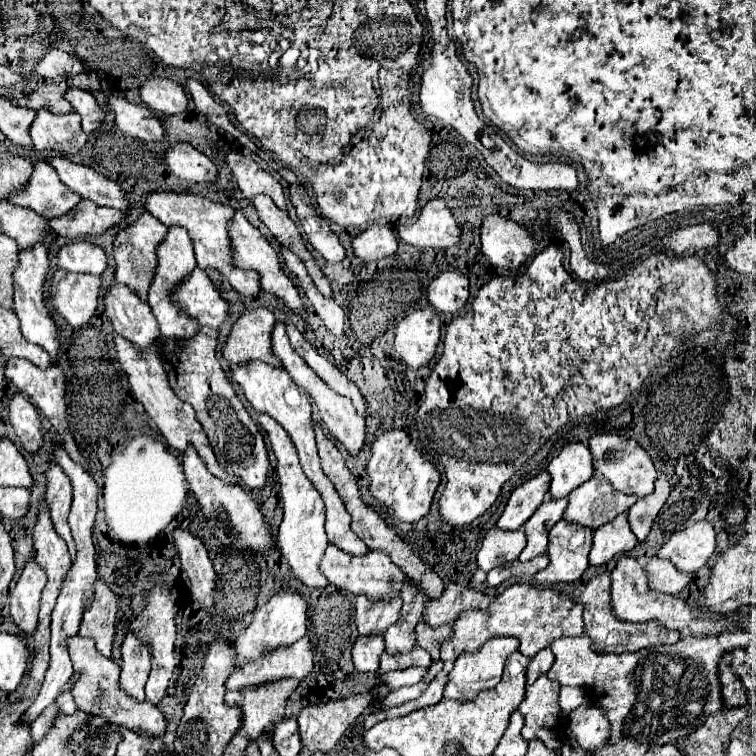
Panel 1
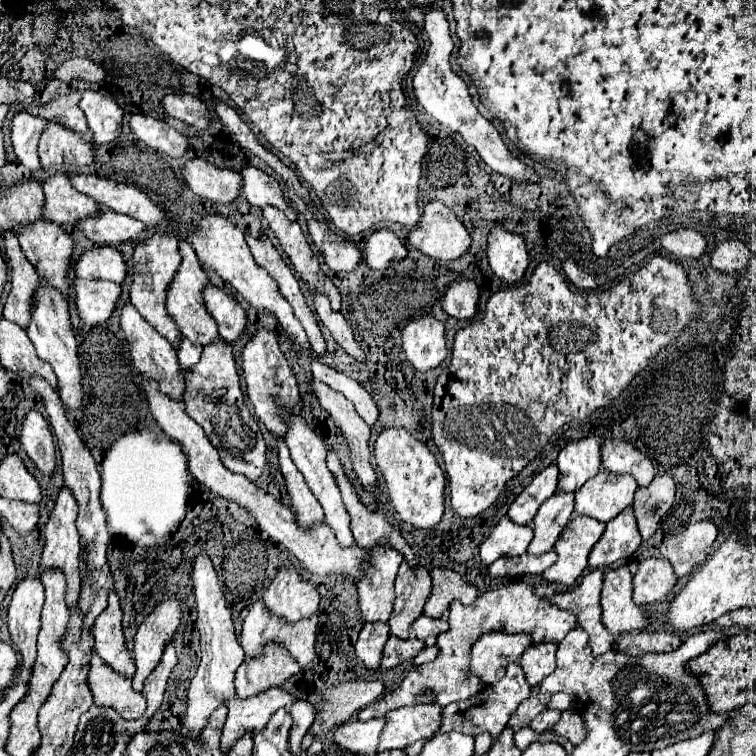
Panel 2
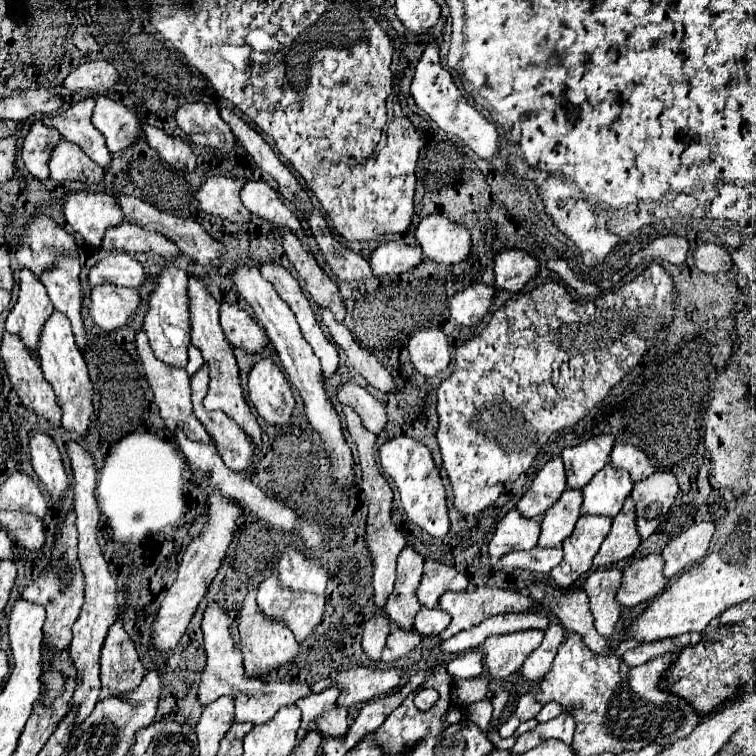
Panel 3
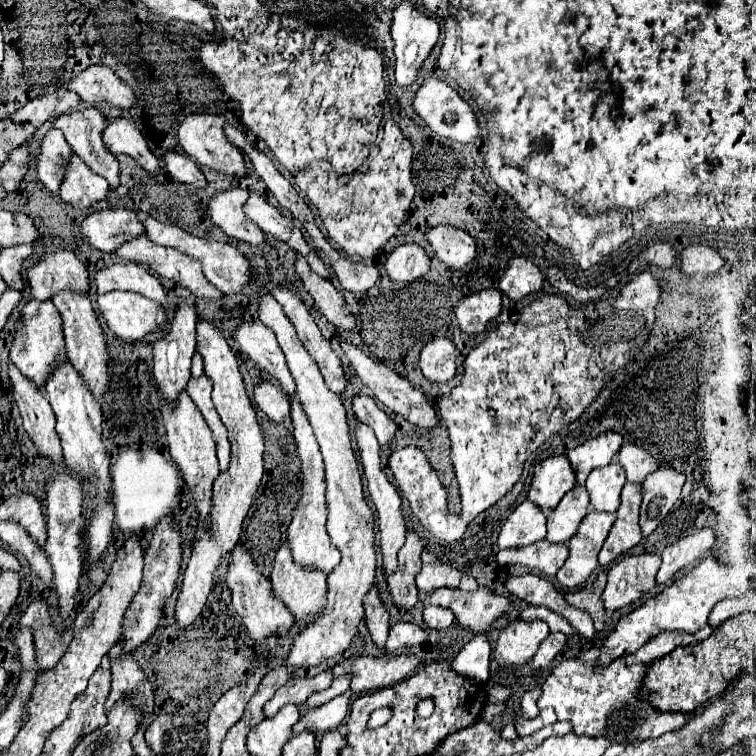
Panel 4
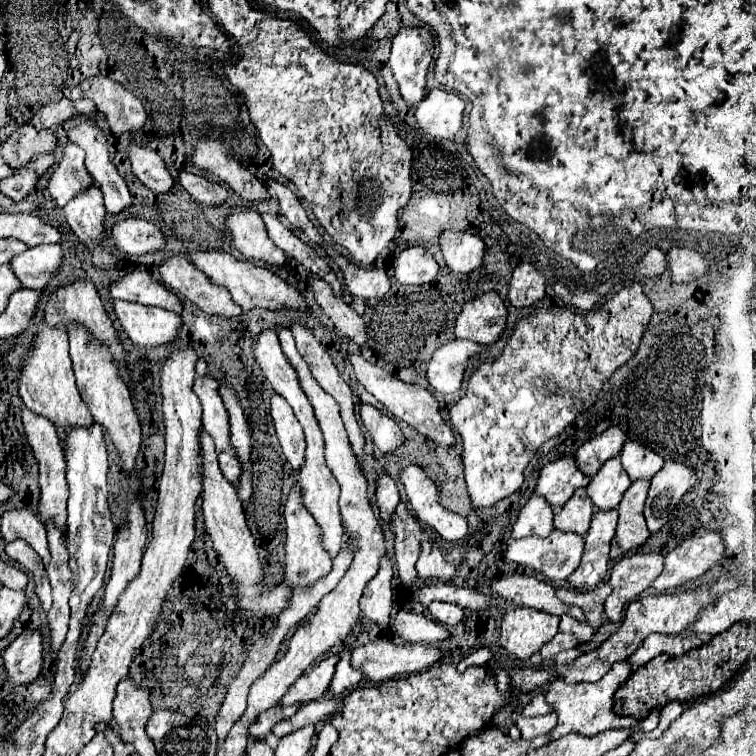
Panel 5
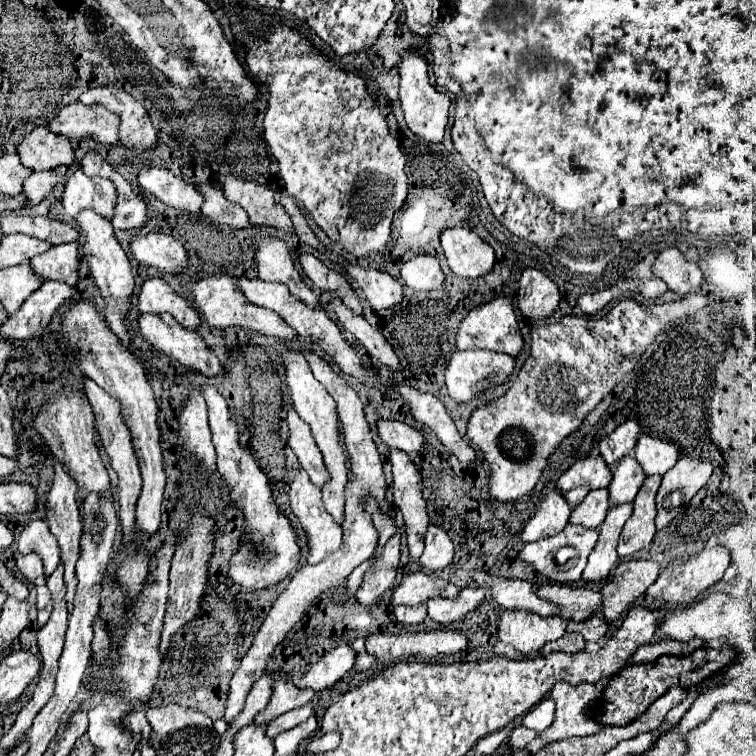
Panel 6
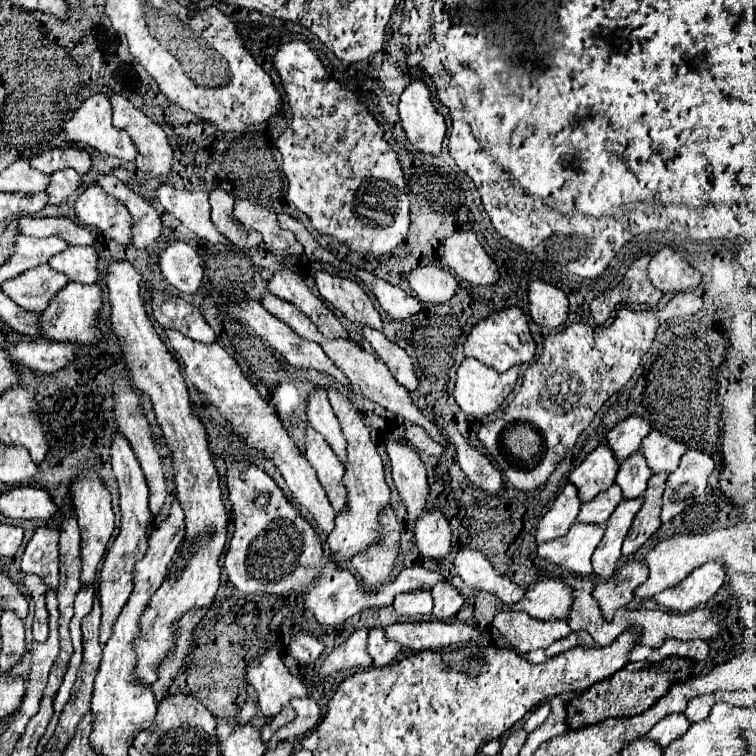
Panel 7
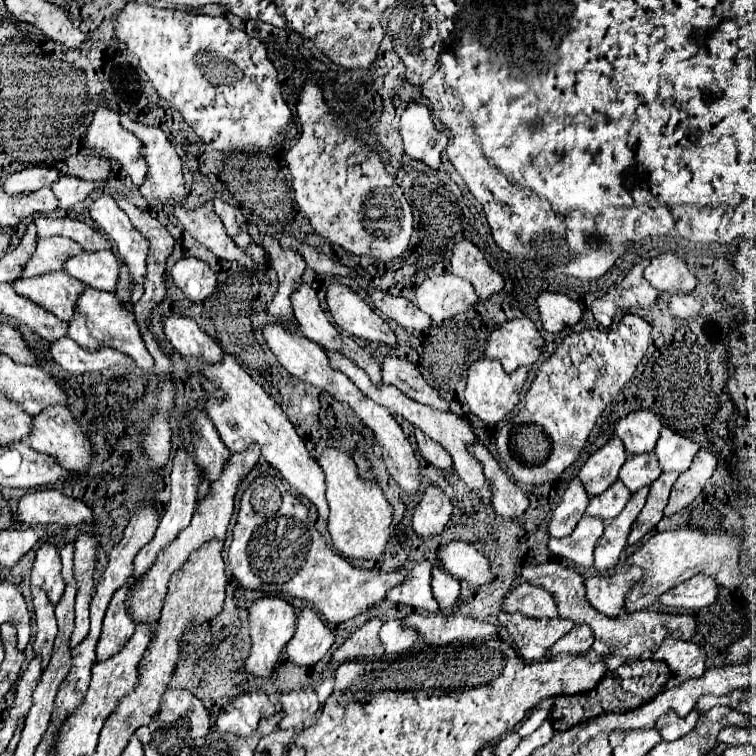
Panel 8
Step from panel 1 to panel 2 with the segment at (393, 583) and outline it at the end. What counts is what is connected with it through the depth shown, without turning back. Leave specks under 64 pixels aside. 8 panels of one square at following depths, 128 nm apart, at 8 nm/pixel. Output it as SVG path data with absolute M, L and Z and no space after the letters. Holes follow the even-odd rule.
M144 380L142 382L142 388L146 390L146 396L148 396L148 404L150 404L150 412L152 416L156 418L156 422L160 424L160 428L164 430L166 436L170 436L172 440L176 440L186 458L188 458L188 470L190 474L204 486L208 488L212 494L224 498L224 500L230 500L230 502L236 502L238 506L246 508L258 522L260 530L264 534L268 534L272 540L280 542L282 546L286 546L298 560L300 560L300 566L312 574L336 574L336 576L348 576L352 580L360 580L362 572L360 572L360 564L362 560L366 558L366 550L360 548L360 546L348 546L348 548L342 548L338 542L336 542L336 536L334 532L328 528L326 522L322 524L316 524L314 528L312 526L300 526L296 522L296 514L292 512L290 506L274 500L268 492L264 492L262 488L258 488L254 482L250 482L246 476L242 474L236 474L236 472L228 472L228 468L222 466L220 462L220 456L218 456L218 450L210 444L208 436L204 434L204 430L184 412L182 404L176 404L176 400L164 396L158 392L156 384Z

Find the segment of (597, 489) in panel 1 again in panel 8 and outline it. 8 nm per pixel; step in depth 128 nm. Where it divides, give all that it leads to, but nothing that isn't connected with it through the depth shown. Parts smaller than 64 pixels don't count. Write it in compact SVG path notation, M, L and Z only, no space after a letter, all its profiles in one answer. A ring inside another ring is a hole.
M634 454L620 468L620 480L634 494L642 486L650 486L662 474L656 454Z

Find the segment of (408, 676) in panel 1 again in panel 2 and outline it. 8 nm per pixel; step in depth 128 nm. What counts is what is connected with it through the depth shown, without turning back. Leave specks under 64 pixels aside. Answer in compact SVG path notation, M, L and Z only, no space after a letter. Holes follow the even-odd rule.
M434 644L434 646L426 646L426 648L420 652L420 656L416 656L416 658L414 658L414 664L416 664L416 666L420 666L420 664L426 664L426 662L434 660L434 658L438 656L438 652L440 652L438 644Z

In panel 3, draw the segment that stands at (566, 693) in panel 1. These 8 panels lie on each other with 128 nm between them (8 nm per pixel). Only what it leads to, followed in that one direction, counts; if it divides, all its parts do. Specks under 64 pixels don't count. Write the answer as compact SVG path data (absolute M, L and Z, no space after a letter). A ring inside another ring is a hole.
M550 702L550 704L546 704L546 706L544 706L544 708L538 712L536 720L538 720L538 722L548 722L548 720L556 718L558 714L562 714L562 708L560 708L560 704L556 704L556 702Z

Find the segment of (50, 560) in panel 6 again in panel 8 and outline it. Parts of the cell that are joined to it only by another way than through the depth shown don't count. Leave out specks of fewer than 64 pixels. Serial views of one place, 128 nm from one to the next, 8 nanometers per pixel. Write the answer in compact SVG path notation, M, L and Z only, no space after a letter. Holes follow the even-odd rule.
M42 544L32 568L32 586L42 588L54 606L60 602L66 588L60 572L62 572L62 562L56 548L52 544Z

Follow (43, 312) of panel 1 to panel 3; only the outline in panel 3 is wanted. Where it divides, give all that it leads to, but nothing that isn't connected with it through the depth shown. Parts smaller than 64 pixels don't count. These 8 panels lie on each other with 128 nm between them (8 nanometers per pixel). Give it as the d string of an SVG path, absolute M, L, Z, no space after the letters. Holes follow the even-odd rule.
M54 312L48 318L48 322L44 324L44 332L40 336L38 358L40 358L40 368L44 372L44 378L52 384L54 394L56 394L56 402L62 410L62 426L68 432L76 432L78 436L86 436L90 422L92 422L92 414L94 414L94 406L92 406L94 386L92 386L92 380L88 376L86 362L84 362L80 350L76 348L72 328L68 324L68 316Z

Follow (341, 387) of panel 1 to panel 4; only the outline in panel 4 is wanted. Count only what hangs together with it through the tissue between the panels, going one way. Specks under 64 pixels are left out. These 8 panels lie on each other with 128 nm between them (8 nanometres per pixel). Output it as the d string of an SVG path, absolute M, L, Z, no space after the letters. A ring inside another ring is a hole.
M356 396L352 404L354 404L356 418L374 430L380 446L386 446L394 438L394 432L396 432L394 420L382 408L378 408L376 402L368 396Z

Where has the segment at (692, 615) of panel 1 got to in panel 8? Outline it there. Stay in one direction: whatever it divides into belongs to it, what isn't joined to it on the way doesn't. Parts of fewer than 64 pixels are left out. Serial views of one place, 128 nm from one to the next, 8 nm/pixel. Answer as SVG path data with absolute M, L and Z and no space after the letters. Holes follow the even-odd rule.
M528 582L516 586L502 604L504 612L520 612L530 618L556 618L556 604L548 592Z

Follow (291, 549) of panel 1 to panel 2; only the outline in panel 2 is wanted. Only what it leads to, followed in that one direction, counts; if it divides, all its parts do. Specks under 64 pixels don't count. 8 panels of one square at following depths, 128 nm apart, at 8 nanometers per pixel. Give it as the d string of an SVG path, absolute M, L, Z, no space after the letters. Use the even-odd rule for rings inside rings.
M278 438L278 458L280 458L280 470L286 478L286 488L288 494L292 498L292 510L298 516L300 526L312 526L316 522L324 520L324 512L320 508L320 502L312 496L308 484L304 482L300 470L292 464L290 460L290 452L288 446L284 442L284 438Z

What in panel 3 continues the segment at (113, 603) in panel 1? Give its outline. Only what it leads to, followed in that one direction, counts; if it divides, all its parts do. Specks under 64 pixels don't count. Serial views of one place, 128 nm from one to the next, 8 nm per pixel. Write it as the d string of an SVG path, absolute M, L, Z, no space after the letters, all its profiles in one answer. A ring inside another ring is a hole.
M120 620L116 624L112 624L112 628L106 636L102 656L100 656L100 668L102 668L100 700L106 700L112 694L124 694L124 692L136 688L146 674L146 668L142 666L142 662L136 654L134 642L124 632Z

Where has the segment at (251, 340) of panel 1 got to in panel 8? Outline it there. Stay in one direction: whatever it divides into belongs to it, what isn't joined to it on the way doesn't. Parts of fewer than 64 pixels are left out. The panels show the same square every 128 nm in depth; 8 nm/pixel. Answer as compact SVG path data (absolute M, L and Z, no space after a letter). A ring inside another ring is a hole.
M324 448L318 464L326 474L326 498L330 506L328 532L332 534L334 546L348 558L378 560L390 540L392 522L392 508L384 498L384 492L380 490L380 486L376 486L376 482L360 478L354 460L340 448Z

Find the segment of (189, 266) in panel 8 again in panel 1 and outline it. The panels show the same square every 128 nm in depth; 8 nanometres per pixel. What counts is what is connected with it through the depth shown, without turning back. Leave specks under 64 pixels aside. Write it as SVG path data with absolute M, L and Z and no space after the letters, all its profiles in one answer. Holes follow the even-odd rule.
M48 162L34 164L34 174L28 186L10 198L10 202L32 208L46 220L64 216L80 200L82 198L76 192L72 192L68 186L60 182L56 170Z

